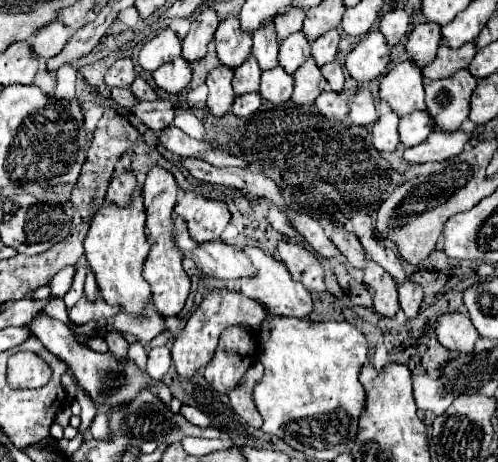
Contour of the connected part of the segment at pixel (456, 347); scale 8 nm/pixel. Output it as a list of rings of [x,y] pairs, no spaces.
[[[448,313],[438,319],[436,325],[438,341],[450,351],[472,353],[474,343],[478,341],[478,331],[474,329],[472,321],[462,313]]]

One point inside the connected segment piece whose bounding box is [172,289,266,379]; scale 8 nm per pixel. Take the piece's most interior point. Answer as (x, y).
(194, 348)

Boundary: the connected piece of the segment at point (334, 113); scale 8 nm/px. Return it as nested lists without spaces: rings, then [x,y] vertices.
[[[324,91],[320,93],[320,97],[316,97],[316,109],[320,115],[324,117],[334,117],[334,119],[342,119],[348,115],[348,103],[340,97],[340,93],[330,93]]]

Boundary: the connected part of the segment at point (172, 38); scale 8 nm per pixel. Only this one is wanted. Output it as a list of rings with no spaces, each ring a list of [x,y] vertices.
[[[168,27],[150,39],[138,53],[138,63],[144,71],[156,71],[160,65],[180,57],[180,39]]]

